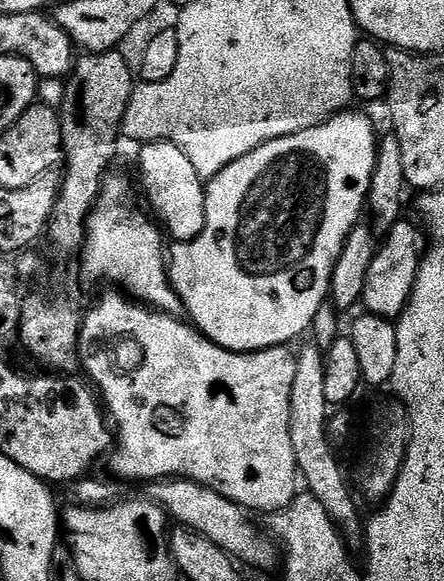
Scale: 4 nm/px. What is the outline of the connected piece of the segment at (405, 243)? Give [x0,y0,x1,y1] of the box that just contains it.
[362,221,422,320]

